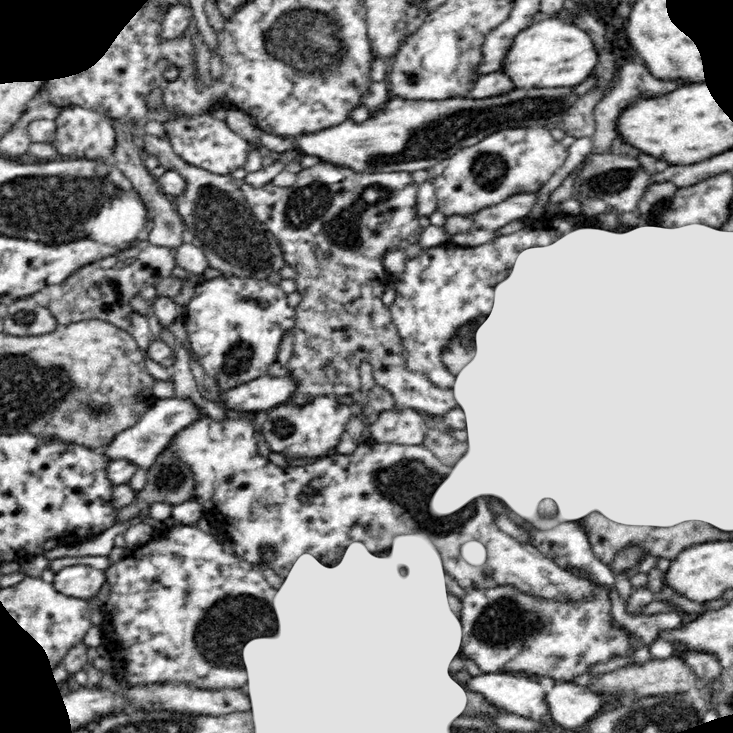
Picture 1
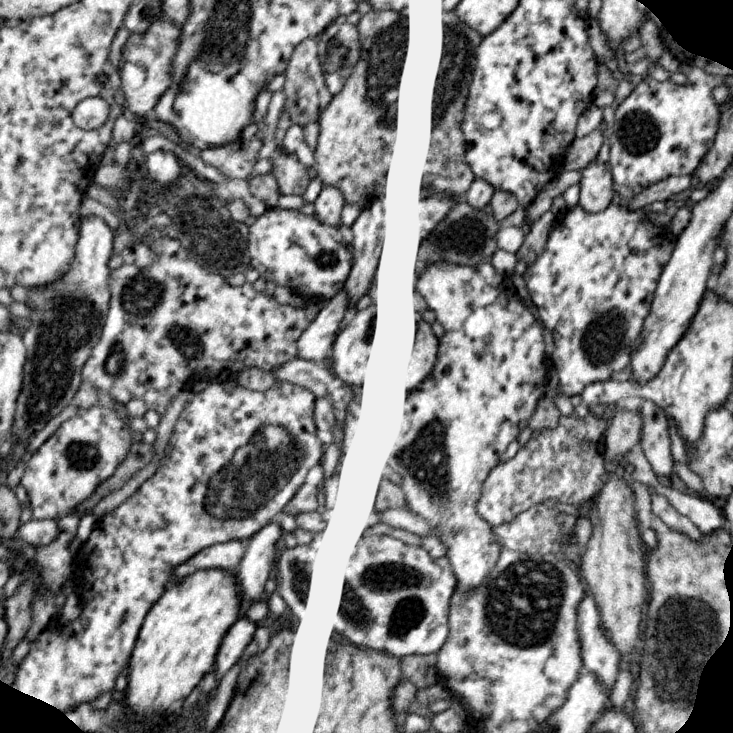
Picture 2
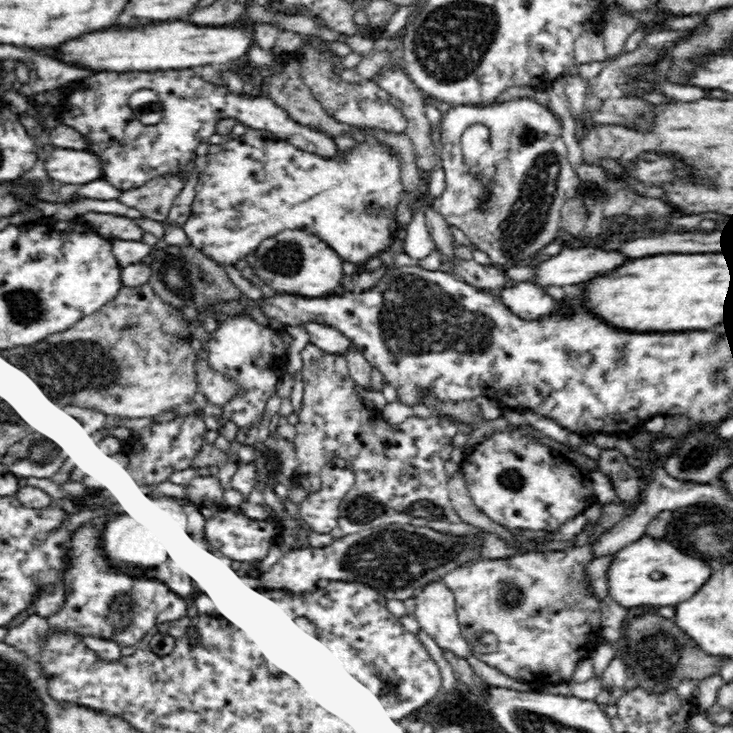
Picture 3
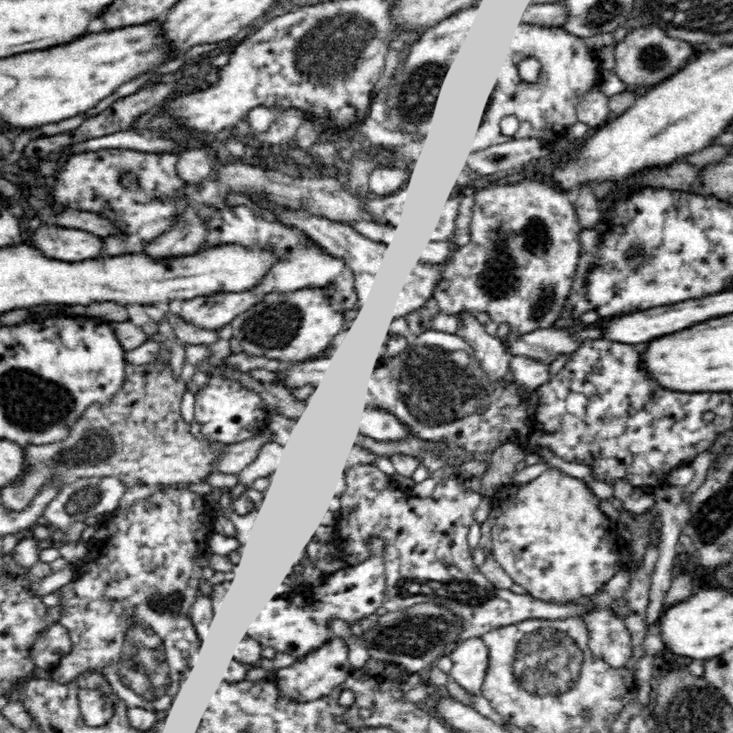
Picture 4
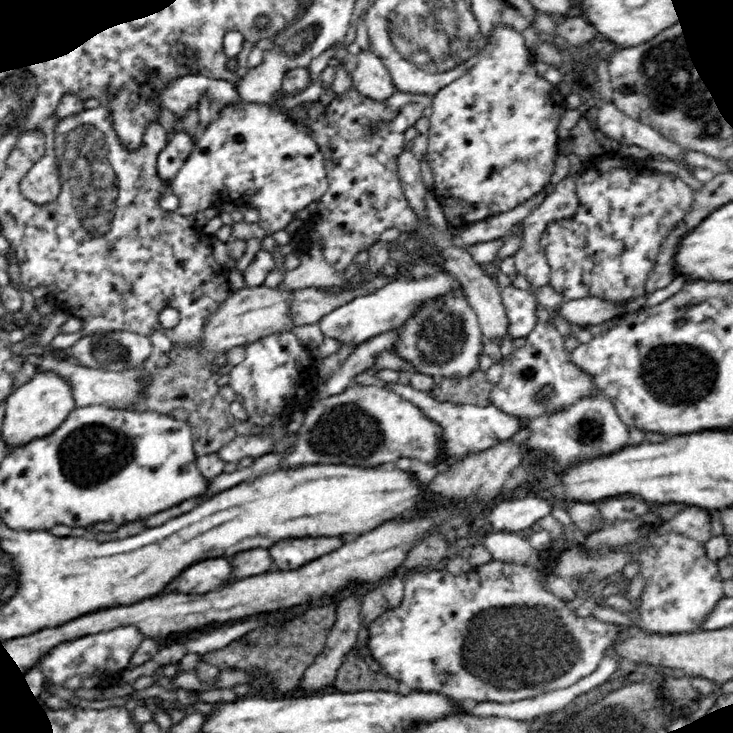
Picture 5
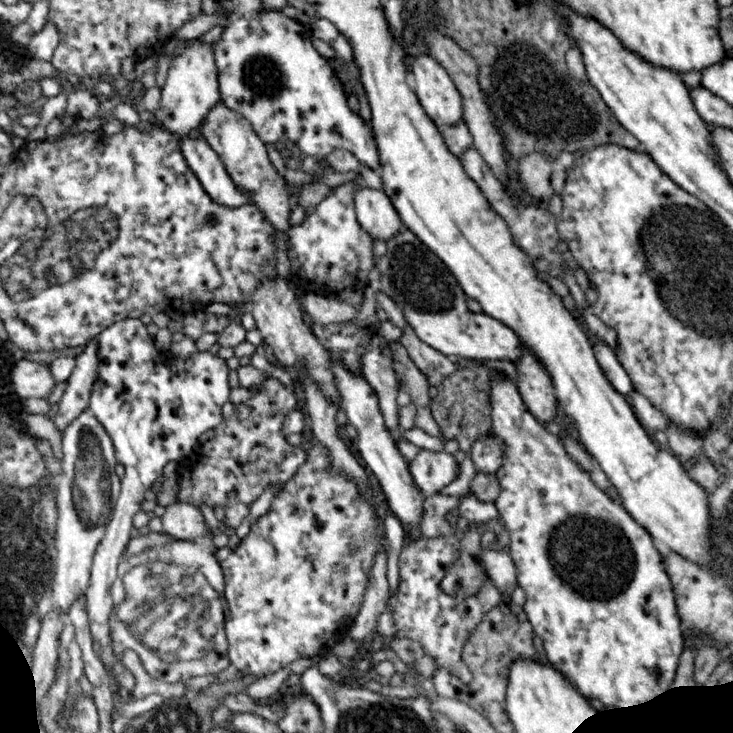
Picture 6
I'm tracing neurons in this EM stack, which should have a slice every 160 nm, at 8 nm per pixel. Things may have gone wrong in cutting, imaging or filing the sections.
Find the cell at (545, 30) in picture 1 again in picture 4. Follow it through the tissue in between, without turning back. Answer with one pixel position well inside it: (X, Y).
(713, 621)

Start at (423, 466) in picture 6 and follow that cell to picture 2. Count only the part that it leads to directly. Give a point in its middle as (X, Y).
(229, 553)

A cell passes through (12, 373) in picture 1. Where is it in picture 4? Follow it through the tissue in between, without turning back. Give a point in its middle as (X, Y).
(142, 434)

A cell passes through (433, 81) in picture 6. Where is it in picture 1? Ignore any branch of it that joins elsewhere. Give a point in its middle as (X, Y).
(81, 581)

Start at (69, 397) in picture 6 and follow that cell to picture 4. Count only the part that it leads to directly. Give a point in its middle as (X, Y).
(244, 649)

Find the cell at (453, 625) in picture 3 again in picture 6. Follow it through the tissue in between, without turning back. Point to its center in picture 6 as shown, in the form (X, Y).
(184, 522)

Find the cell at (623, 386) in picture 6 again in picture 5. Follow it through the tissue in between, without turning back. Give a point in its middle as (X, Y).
(518, 514)

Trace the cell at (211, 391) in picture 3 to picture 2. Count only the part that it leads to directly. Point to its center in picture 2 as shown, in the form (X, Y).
(327, 207)

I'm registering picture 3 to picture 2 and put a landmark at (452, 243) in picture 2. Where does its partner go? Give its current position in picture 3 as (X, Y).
(175, 269)

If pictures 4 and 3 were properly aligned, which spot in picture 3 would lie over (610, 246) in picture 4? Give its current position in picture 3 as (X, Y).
(596, 187)

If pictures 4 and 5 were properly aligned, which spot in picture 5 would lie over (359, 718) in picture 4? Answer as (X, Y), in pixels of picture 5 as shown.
(244, 59)

